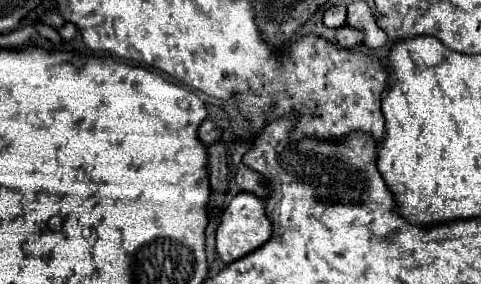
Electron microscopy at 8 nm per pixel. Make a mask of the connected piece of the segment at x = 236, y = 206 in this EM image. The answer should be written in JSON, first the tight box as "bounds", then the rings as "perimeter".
{"bounds":[217,192,271,264],"perimeter":[[[239,192],[231,204],[225,208],[221,216],[221,224],[217,228],[217,254],[225,264],[231,264],[245,254],[259,248],[263,242],[271,238],[271,222],[265,214],[265,202],[253,194]]]}

